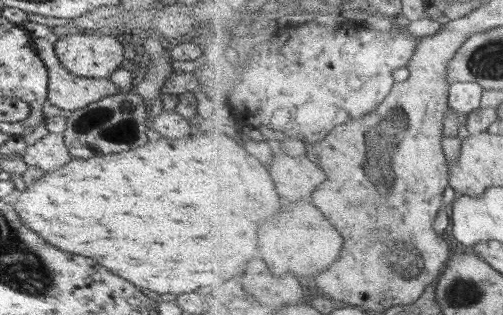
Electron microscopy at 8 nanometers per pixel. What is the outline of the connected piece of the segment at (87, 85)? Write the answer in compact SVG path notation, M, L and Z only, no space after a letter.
M35 38L33 39L32 45L37 55L39 55L41 62L43 62L46 67L48 75L46 99L49 100L49 103L51 103L53 107L61 109L63 114L67 114L75 109L81 109L81 107L88 103L100 101L103 97L117 94L117 89L115 89L115 85L109 81L109 78L77 77L69 73L56 59L50 39Z

